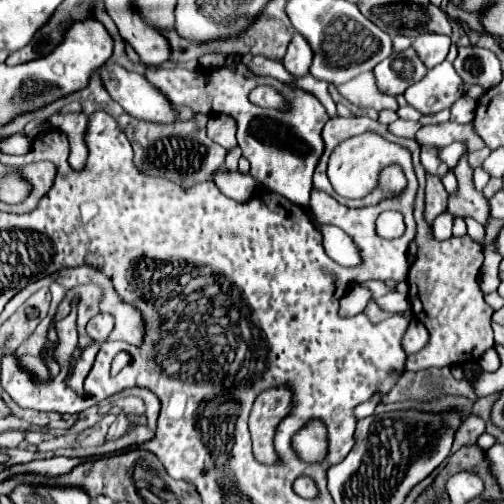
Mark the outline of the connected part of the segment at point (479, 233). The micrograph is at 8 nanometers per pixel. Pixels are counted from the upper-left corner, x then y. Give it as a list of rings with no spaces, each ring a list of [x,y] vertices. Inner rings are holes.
[[[466,217],[466,225],[468,225],[468,237],[472,237],[474,243],[482,245],[482,243],[484,243],[484,235],[486,235],[484,227],[482,227],[478,221],[470,219],[470,217]]]

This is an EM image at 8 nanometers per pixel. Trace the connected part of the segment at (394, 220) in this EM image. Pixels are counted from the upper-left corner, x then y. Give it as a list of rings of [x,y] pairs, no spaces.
[[[396,211],[382,213],[378,217],[378,233],[382,237],[400,237],[400,233],[404,233],[404,223],[402,223],[400,213]]]

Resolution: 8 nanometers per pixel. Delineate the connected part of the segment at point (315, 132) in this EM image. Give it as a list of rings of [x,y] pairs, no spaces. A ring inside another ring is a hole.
[[[238,63],[236,69],[216,67],[216,69],[158,69],[148,67],[144,77],[160,89],[168,97],[168,101],[176,107],[190,107],[196,115],[204,113],[226,113],[238,123],[238,145],[242,147],[242,155],[250,161],[250,173],[264,190],[276,191],[293,203],[307,207],[313,188],[312,173],[324,151],[322,143],[322,127],[328,121],[328,113],[324,105],[310,93],[302,89],[292,89],[280,83],[274,77],[254,75],[244,63]],[[256,85],[272,85],[292,101],[292,113],[276,113],[272,109],[260,109],[248,101],[248,93]]]

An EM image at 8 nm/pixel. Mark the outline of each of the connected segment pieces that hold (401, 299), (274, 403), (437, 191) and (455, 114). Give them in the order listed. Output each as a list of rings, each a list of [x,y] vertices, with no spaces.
[[[391,292],[376,300],[379,307],[389,313],[405,312],[410,308],[410,300],[407,294]]]
[[[278,385],[266,389],[258,395],[252,415],[250,415],[250,435],[252,451],[256,461],[262,465],[276,465],[280,457],[274,449],[274,435],[284,417],[292,413],[292,389],[288,385]]]
[[[426,175],[426,221],[432,223],[438,213],[446,209],[448,193],[436,175]]]
[[[458,101],[452,109],[452,121],[458,121],[458,123],[466,123],[472,119],[474,115],[474,105],[470,101]]]

